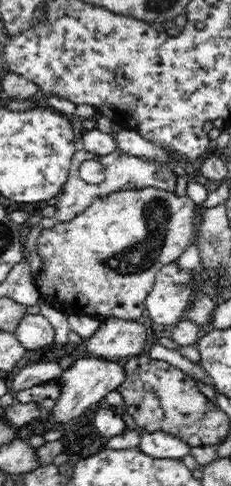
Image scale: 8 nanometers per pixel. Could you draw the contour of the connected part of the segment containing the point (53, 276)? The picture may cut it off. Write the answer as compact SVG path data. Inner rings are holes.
M149 186L108 194L74 219L59 221L52 228L43 229L36 244L43 264L33 275L40 296L49 300L64 315L81 314L98 320L111 317L141 320L146 315L146 298L153 288L155 275L167 263L177 261L191 244L195 210L197 205L189 196Z

